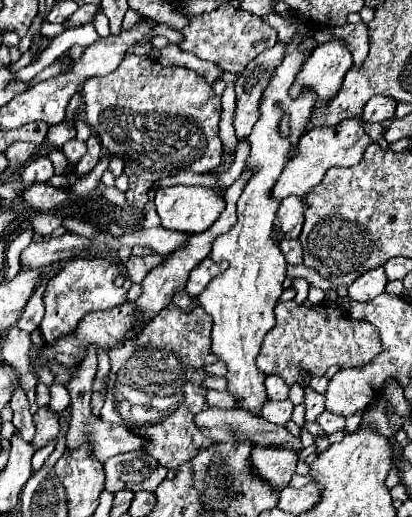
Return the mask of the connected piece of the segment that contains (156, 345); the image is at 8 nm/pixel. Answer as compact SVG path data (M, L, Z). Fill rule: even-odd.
M168 305L136 339L110 351L112 369L100 419L118 423L142 437L146 441L142 449L156 457L166 469L178 469L196 457L204 445L204 433L194 423L194 417L210 407L206 403L208 389L204 387L204 379L208 373L204 367L218 361L212 353L210 329L212 319L202 307L186 313Z

